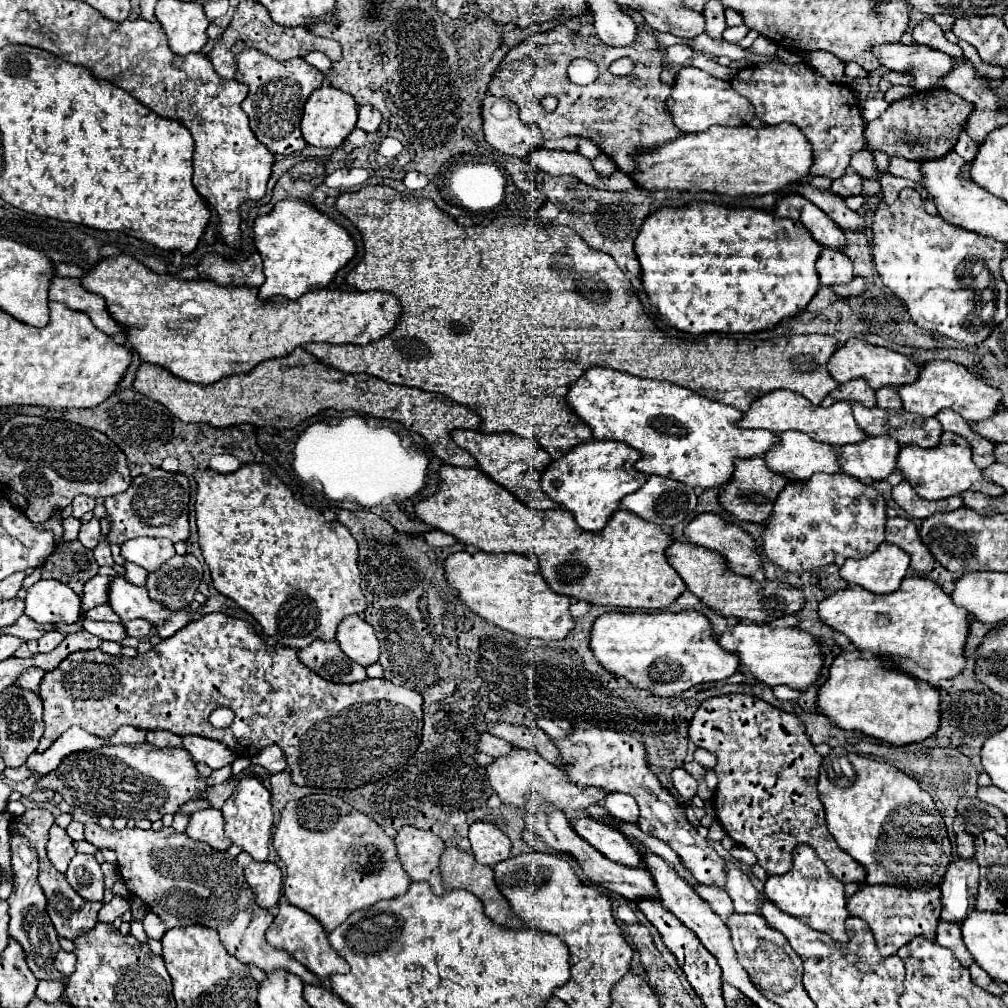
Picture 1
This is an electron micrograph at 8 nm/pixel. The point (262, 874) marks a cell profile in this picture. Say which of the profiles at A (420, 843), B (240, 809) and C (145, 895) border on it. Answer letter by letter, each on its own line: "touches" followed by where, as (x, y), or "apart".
A: apart
B: touches (252, 857)
C: touches (250, 887)

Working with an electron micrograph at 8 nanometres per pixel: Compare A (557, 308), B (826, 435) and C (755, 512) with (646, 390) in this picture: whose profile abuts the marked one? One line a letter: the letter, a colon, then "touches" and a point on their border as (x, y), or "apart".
A: touches (641, 377)
B: touches (753, 428)
C: touches (735, 466)

